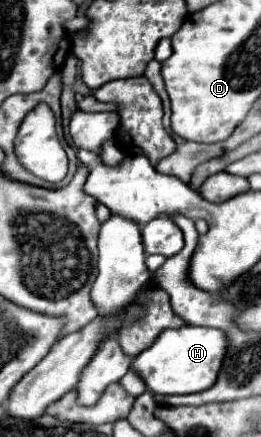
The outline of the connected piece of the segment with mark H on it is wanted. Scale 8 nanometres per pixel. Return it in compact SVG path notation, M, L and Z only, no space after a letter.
M183 326L179 330L163 330L157 340L137 354L131 362L131 368L141 374L149 392L153 394L193 394L207 390L215 384L227 342L221 330L215 328L197 328Z

